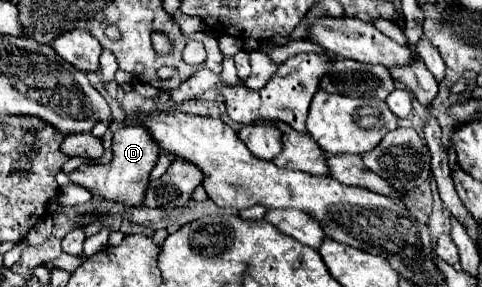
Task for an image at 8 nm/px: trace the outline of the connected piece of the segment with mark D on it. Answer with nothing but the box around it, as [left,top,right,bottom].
[69,126,157,206]

